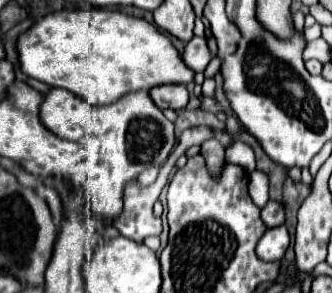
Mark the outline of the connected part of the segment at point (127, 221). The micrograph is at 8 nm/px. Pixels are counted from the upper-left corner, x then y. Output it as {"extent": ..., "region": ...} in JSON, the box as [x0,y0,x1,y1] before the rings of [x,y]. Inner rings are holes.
{"extent":[110,159,172,241],"region":[[[172,159],[162,167],[160,177],[150,187],[140,187],[138,181],[128,181],[124,189],[124,209],[122,213],[110,223],[120,231],[120,235],[132,239],[132,241],[144,241],[150,235],[162,233],[162,219],[152,213],[152,205],[158,199],[162,187],[168,181],[168,171],[172,167]]]}

